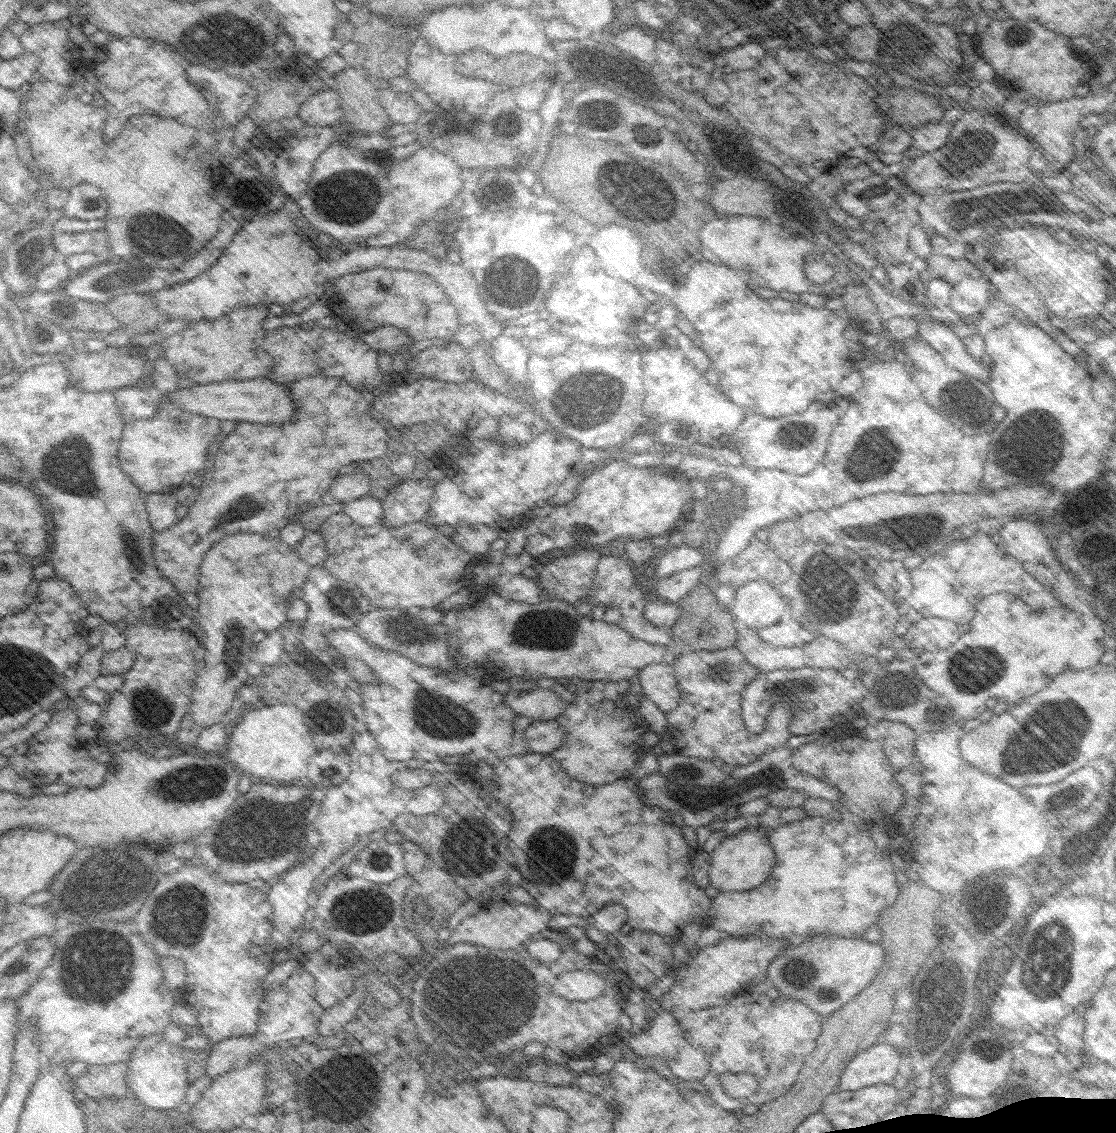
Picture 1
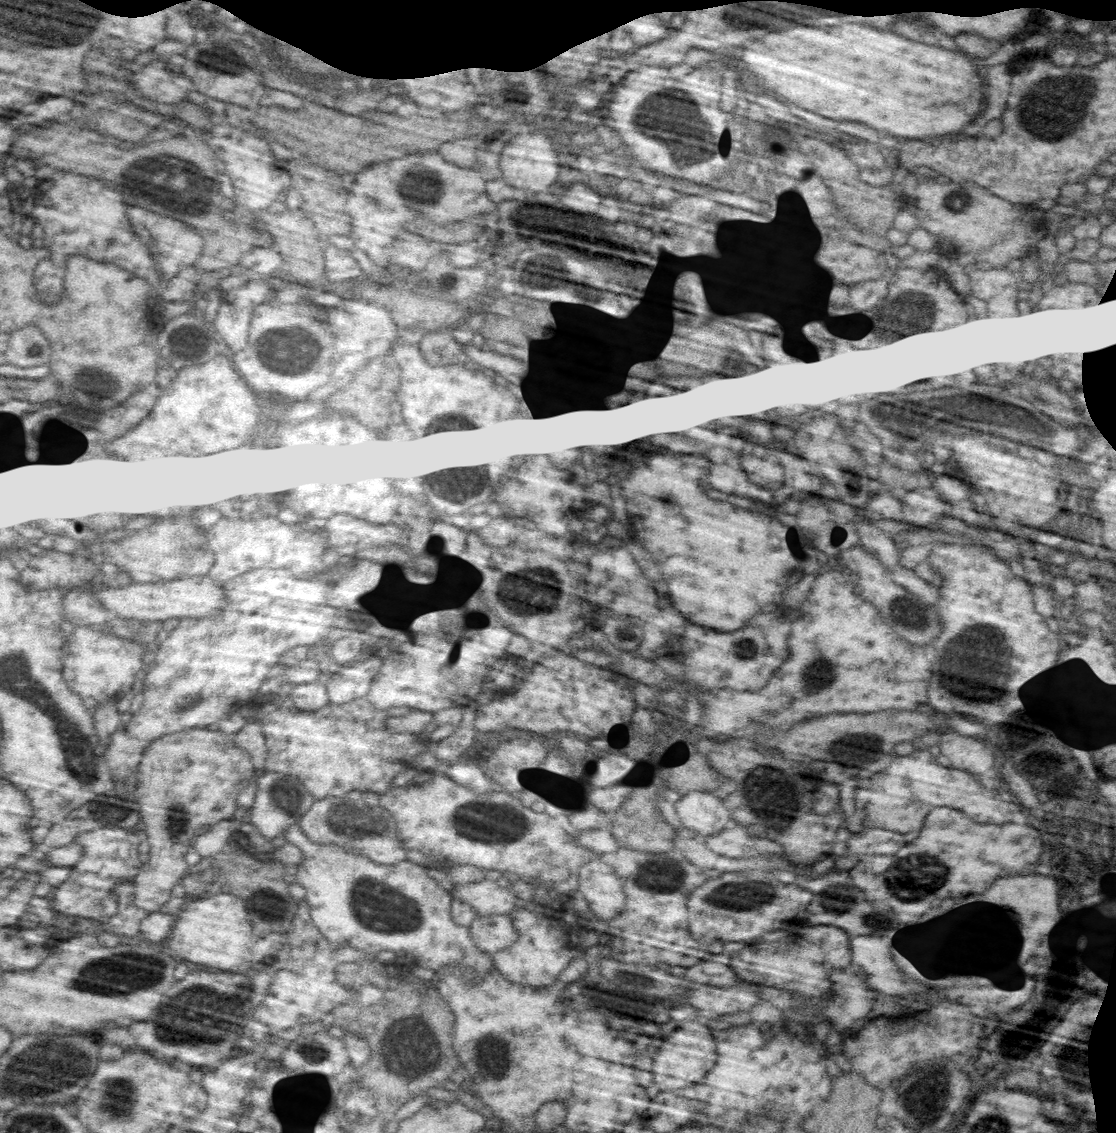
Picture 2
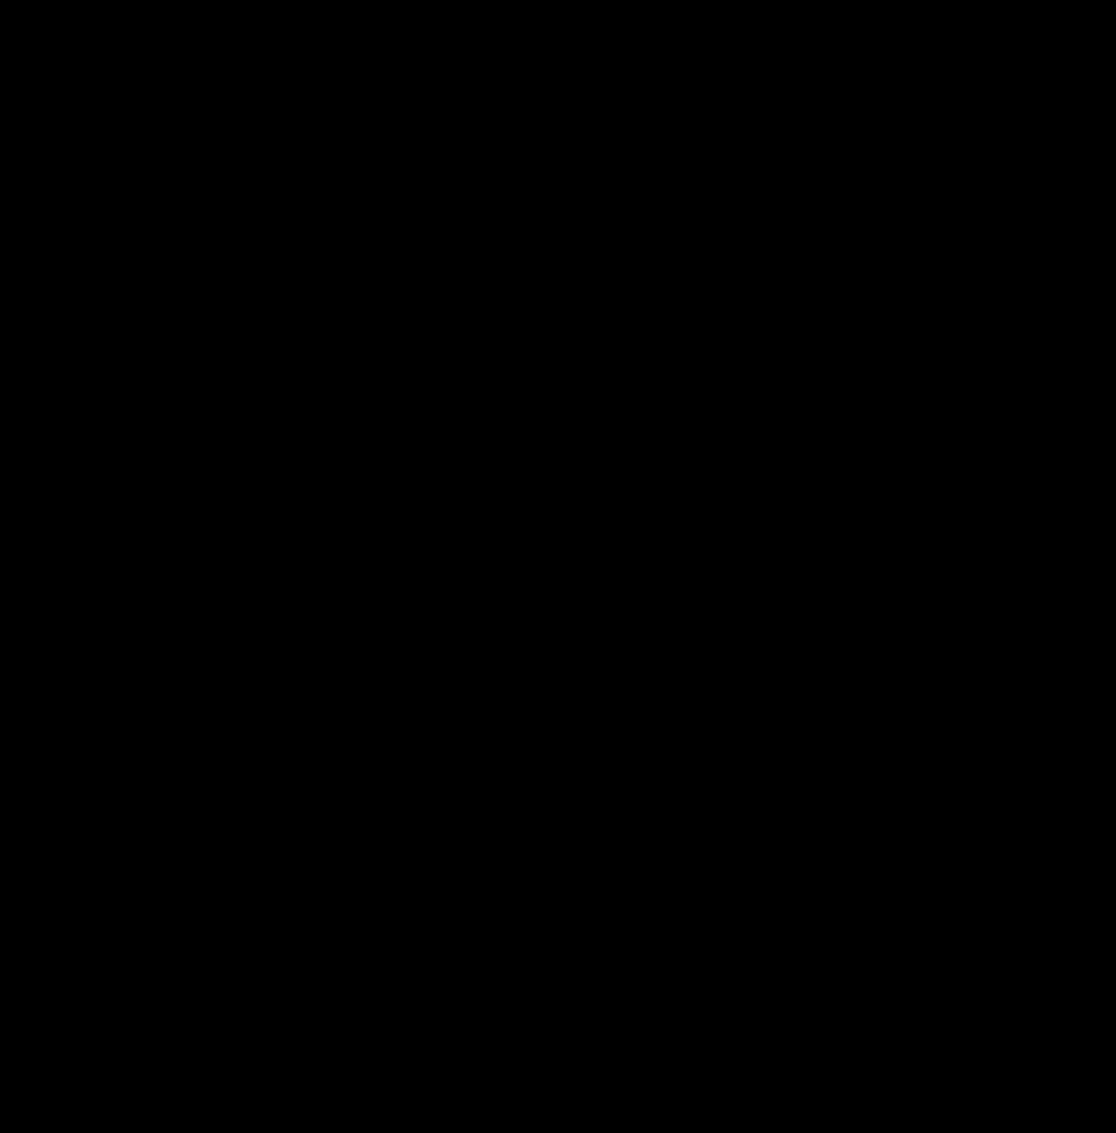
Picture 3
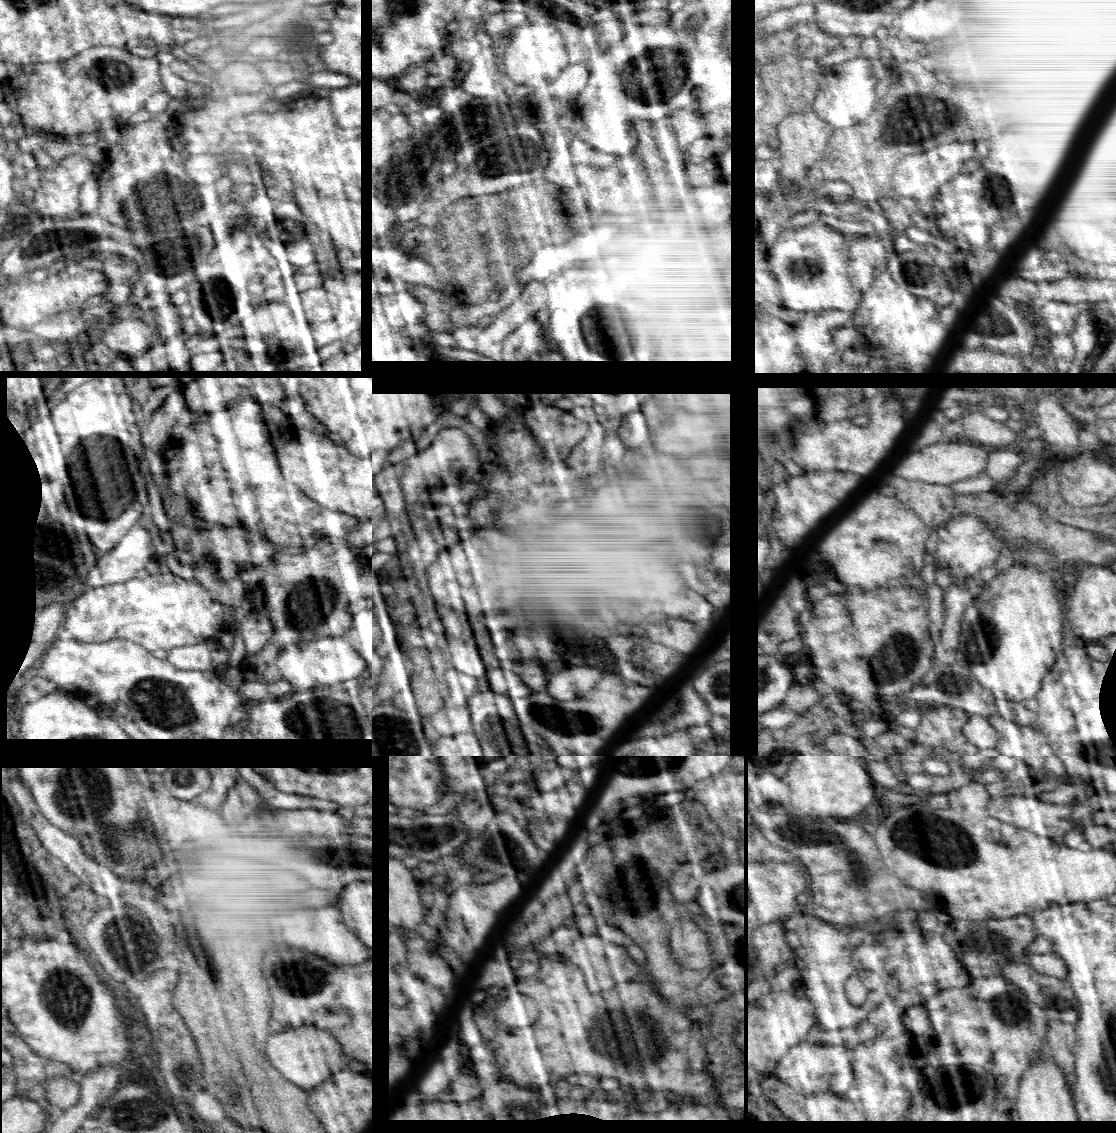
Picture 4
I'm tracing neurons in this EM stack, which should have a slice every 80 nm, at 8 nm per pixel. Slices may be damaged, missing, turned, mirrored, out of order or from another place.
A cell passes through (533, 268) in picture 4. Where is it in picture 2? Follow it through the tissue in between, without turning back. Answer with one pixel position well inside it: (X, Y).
(508, 366)

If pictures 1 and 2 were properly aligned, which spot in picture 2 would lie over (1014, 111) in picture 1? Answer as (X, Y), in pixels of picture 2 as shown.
(955, 274)

